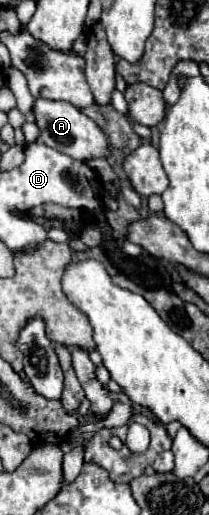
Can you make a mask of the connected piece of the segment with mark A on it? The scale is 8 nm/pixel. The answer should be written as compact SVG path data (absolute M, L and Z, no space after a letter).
M37 99L35 101L35 121L41 127L41 137L39 141L71 155L73 159L81 161L91 161L91 159L107 159L111 155L111 143L105 131L89 119L85 113L81 113L77 107L65 101L49 101L49 99Z

